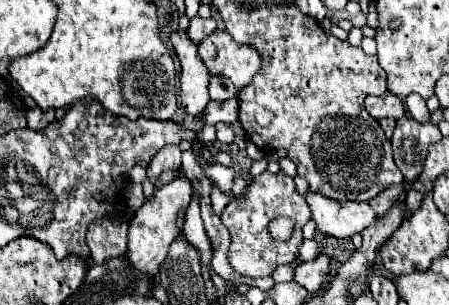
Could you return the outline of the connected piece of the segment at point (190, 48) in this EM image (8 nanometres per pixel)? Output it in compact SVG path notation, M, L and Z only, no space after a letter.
M177 28L169 36L175 54L181 62L181 92L179 100L185 112L197 120L205 120L205 108L209 104L209 80L211 74L207 66L201 62L201 56L197 52L197 44L191 42L187 30Z

